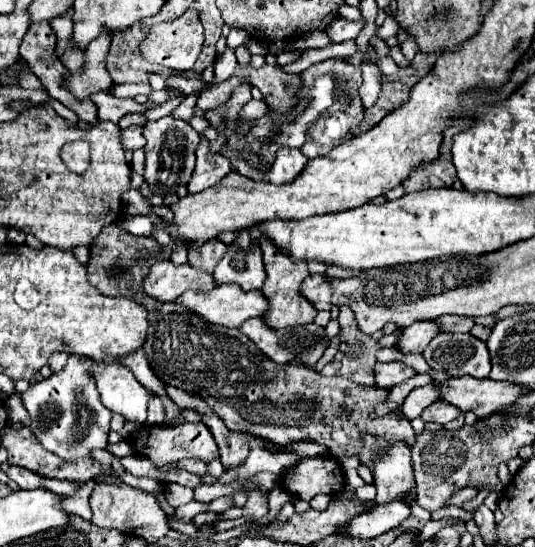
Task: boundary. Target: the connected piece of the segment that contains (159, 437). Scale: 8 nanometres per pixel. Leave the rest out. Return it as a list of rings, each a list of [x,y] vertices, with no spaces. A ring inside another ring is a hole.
[[[186,422],[186,424],[178,424],[178,426],[160,426],[160,424],[148,426],[148,424],[144,424],[132,434],[130,444],[134,446],[134,452],[138,456],[148,458],[154,464],[154,468],[162,468],[164,464],[174,464],[174,462],[180,462],[190,456],[198,456],[204,462],[210,462],[216,456],[220,456],[210,430],[202,422],[198,422],[198,424]]]

